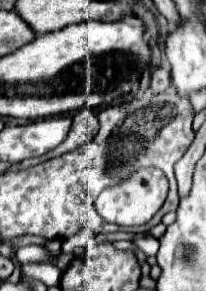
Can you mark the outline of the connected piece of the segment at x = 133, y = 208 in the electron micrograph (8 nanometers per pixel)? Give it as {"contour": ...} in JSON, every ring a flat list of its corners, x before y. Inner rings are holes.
{"contour":[[146,167,135,170,125,182,119,182,117,186,109,186,99,194,99,198,95,200,97,212,107,222,113,222,119,226,139,226,139,224,149,222,153,214,161,208,161,204,167,198,168,189,168,180,160,169]]}

